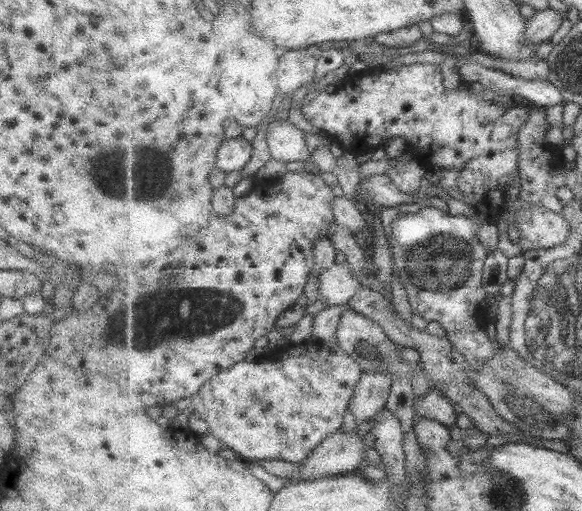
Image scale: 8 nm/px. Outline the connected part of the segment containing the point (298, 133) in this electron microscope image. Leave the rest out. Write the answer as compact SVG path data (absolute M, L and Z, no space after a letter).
M290 121L272 122L267 128L267 147L271 157L285 163L308 161L312 164L306 134Z

